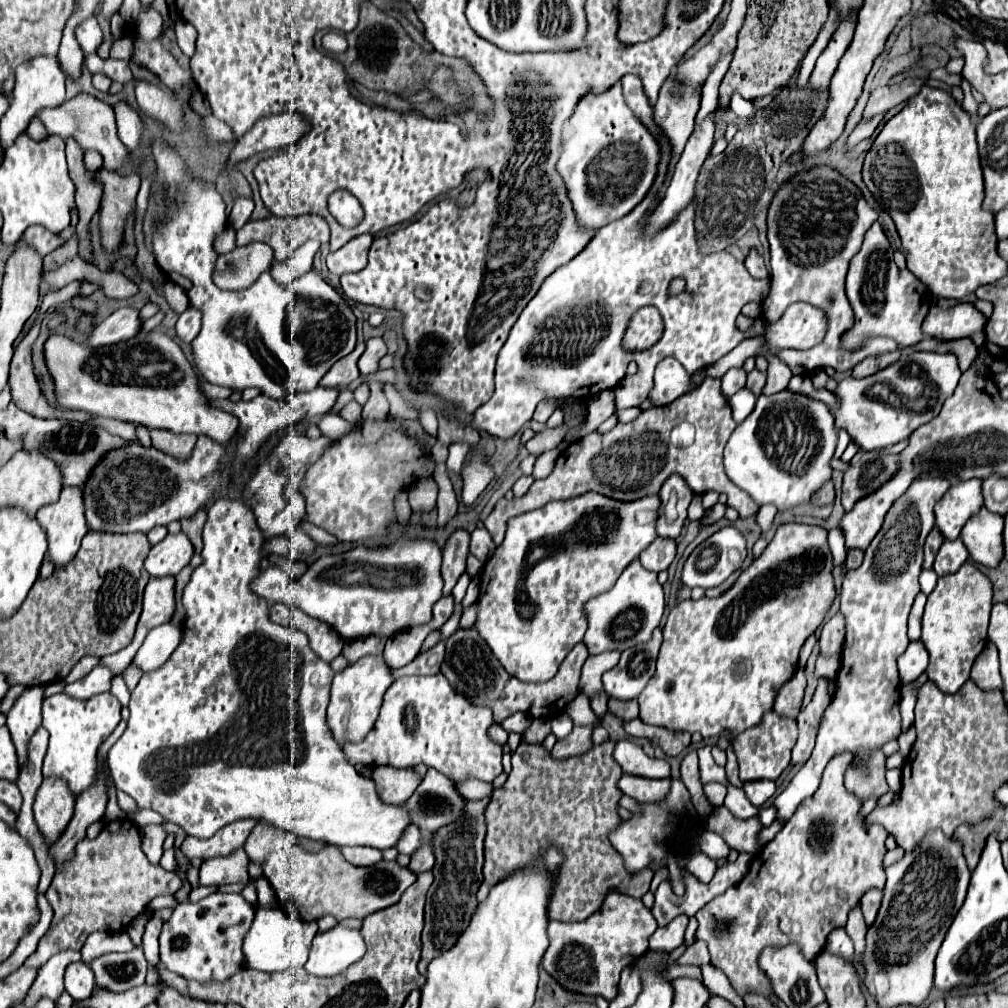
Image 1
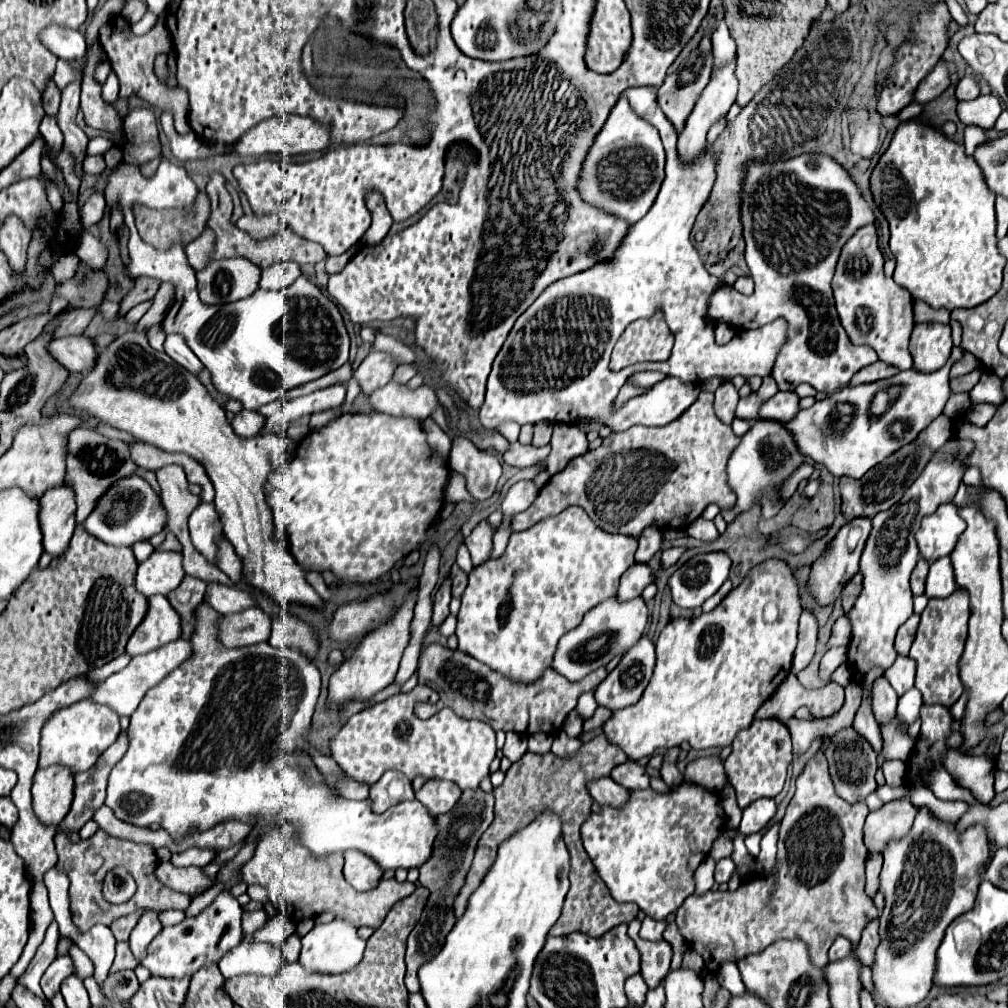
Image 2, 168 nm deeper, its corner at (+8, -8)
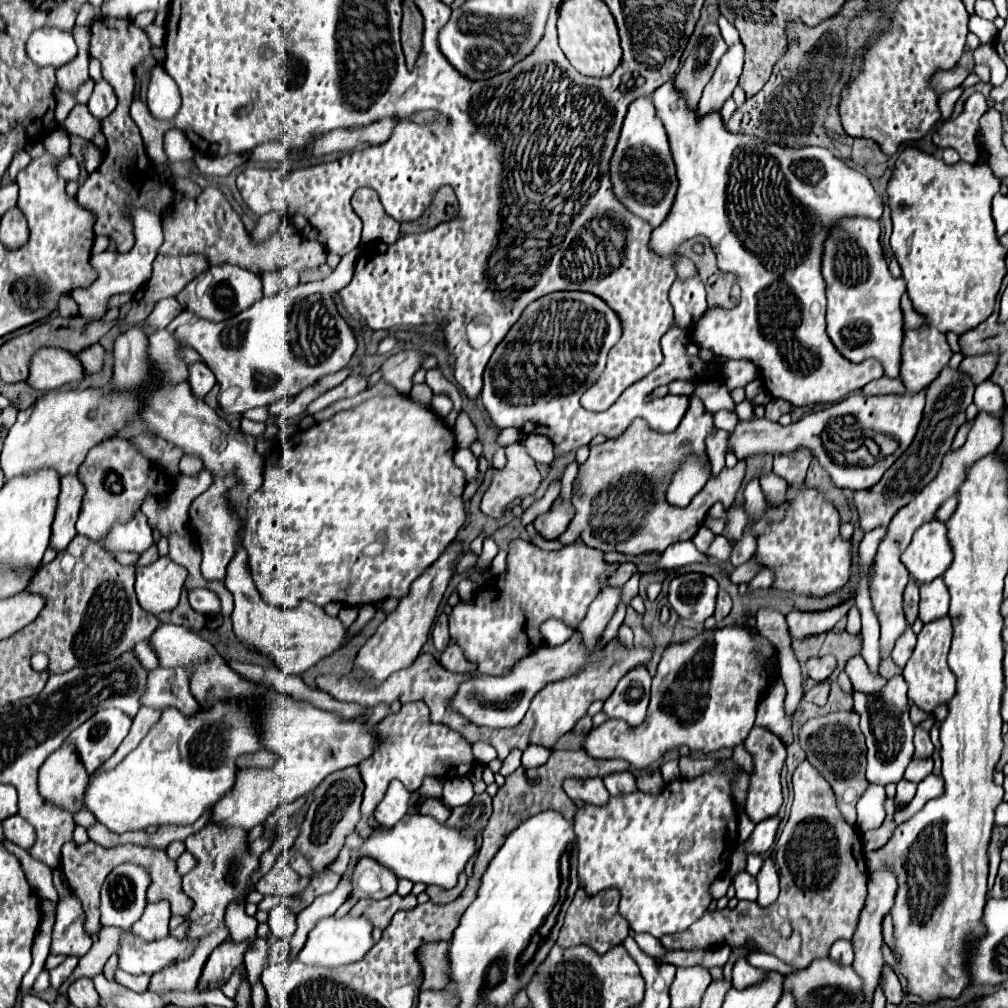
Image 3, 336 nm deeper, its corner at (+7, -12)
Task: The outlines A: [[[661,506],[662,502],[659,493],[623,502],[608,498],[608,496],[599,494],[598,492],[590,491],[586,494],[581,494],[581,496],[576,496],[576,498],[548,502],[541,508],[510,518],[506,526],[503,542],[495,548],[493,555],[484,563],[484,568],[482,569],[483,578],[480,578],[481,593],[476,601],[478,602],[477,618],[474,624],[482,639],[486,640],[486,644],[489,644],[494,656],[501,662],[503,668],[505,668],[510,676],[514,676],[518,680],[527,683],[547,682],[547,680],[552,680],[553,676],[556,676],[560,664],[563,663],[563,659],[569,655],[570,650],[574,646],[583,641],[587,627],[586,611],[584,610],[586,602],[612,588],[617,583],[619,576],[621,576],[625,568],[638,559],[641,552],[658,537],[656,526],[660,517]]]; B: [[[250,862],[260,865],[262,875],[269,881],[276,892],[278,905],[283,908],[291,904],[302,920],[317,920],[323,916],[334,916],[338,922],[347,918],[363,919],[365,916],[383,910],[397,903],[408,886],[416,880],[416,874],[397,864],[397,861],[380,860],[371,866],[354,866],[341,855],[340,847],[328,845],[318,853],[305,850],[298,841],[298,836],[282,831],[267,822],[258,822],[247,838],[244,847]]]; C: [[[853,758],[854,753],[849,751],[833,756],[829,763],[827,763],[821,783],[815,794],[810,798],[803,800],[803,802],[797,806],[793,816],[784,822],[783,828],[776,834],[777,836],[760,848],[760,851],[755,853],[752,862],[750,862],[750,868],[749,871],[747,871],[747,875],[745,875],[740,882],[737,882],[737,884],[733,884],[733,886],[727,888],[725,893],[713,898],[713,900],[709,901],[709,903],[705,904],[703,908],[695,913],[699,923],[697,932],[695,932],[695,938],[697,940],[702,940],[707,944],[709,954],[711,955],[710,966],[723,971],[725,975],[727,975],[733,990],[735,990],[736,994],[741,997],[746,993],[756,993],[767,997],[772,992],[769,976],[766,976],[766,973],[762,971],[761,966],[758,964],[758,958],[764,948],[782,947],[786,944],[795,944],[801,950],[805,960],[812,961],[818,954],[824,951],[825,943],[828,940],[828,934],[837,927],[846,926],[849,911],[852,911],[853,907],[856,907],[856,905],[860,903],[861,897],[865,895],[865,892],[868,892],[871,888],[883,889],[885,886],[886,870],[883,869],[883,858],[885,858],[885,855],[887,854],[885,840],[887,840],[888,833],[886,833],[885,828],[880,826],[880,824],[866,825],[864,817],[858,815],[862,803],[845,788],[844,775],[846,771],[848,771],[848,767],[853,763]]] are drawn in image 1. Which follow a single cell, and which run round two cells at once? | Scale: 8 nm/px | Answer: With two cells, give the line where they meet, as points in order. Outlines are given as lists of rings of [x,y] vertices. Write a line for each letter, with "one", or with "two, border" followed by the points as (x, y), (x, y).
A: one
B: one
C: one

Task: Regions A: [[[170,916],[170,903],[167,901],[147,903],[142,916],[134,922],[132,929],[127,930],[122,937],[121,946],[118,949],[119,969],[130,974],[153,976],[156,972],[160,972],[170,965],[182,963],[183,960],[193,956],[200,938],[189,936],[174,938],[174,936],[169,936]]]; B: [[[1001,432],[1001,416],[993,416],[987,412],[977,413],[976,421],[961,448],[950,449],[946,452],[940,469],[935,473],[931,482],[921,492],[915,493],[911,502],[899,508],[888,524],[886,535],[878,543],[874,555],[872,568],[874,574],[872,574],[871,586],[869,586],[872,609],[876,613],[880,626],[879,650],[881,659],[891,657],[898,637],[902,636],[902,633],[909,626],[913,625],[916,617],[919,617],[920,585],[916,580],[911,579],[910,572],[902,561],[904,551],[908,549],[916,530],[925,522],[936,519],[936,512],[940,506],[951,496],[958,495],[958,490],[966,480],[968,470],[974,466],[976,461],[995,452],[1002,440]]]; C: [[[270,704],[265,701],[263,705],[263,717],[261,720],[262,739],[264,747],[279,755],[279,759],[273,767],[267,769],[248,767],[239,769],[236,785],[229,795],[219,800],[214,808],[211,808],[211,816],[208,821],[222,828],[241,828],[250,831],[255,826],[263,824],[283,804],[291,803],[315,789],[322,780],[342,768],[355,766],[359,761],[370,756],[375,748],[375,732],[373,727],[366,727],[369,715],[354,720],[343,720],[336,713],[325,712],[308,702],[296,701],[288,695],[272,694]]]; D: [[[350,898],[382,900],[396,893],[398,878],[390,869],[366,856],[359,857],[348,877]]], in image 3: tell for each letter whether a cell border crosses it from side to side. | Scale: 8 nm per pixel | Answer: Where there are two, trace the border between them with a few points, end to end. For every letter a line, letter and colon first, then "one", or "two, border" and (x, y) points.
A: two, border (129, 930), (148, 941), (159, 939), (165, 935), (168, 936)
B: two, border (910, 578), (902, 592), (903, 611), (906, 621), (910, 625)
C: one
D: one

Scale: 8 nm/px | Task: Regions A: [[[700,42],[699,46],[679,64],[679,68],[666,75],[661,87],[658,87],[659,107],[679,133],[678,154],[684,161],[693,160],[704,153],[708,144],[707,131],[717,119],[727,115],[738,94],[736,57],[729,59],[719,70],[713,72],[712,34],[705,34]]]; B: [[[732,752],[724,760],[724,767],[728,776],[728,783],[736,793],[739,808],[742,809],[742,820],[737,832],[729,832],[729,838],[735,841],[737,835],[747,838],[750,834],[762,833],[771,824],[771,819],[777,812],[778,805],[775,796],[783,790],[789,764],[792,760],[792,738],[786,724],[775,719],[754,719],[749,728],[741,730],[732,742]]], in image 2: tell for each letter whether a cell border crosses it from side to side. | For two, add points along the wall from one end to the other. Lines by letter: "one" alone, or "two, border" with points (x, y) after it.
A: two, border (713, 72), (698, 95), (679, 133)
B: two, border (772, 798), (760, 797), (742, 809)

